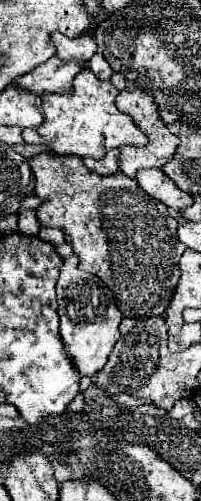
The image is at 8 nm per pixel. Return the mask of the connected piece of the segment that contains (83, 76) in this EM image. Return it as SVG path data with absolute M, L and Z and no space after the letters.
M86 68L74 78L72 94L44 94L44 122L36 128L24 128L22 138L26 144L44 144L56 154L74 154L80 158L102 158L108 150L120 146L144 146L148 138L144 132L116 108L118 90L110 82L102 82Z

